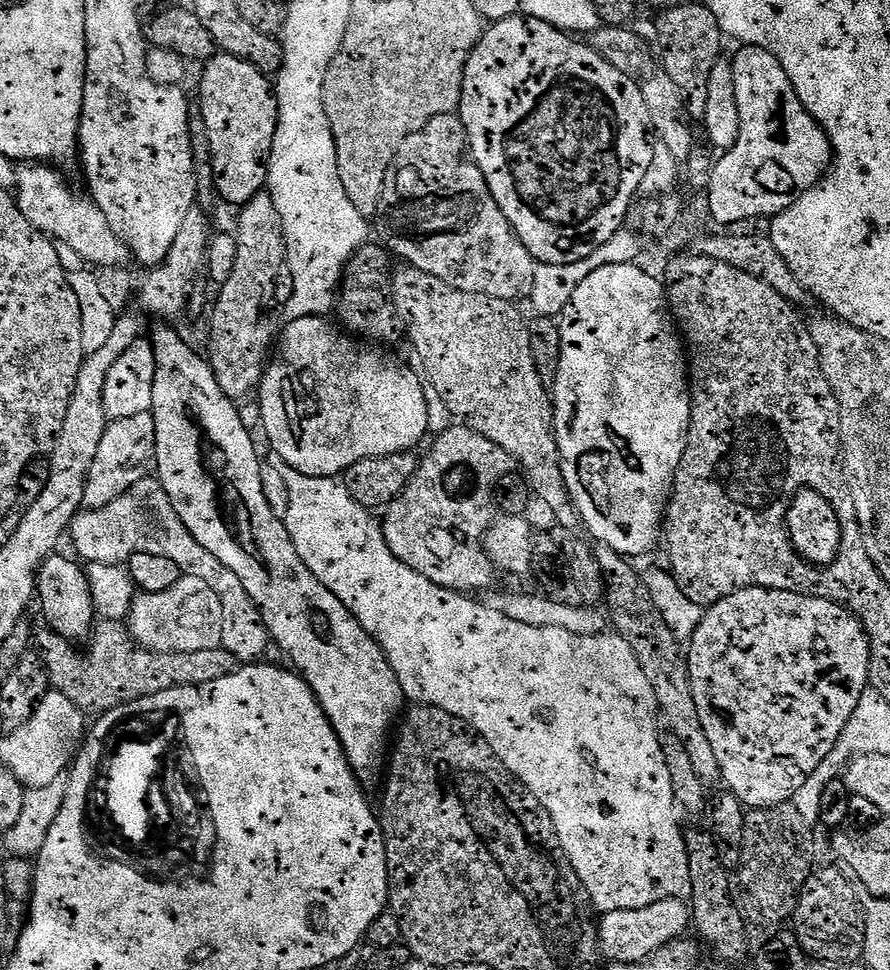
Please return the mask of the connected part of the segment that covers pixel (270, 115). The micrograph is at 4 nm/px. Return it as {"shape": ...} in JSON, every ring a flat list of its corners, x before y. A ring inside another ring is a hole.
{"shape":[[217,54,203,65,204,77,200,80,198,103,206,122,206,138,212,155,212,178,216,181,216,196,228,204,249,204,259,192,265,191,268,182,268,159,274,146,278,126,278,102,274,84,265,73,250,62,227,54]]}

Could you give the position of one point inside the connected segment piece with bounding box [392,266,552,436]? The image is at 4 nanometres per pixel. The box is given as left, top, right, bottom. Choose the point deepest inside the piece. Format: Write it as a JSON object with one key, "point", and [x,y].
{"point":[483,389]}

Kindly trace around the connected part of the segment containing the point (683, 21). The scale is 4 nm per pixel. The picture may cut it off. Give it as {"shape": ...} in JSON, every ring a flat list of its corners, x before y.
{"shape":[[685,2,677,8,663,9,659,16,656,40,654,39,659,67,674,81,674,86,678,86,678,94,682,98,689,121,703,121,710,74,722,59,720,47,726,44,726,37,718,26,718,18,714,18,714,14,710,14,710,10,706,10,698,2]]}

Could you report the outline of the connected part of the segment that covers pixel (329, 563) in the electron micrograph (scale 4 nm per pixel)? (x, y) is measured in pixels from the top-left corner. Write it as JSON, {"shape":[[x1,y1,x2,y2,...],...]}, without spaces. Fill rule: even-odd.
{"shape":[[285,467,284,488,288,491,288,509,282,512,286,530,290,534,290,542,294,542,294,550,298,550,298,558,306,562,310,574,350,610,350,614,370,634,370,638,384,651,384,657,390,662,390,670,398,678,404,691,405,701,413,705,425,704,438,710,446,710,446,714,454,714,462,722,466,722,486,742,490,742,490,750,498,754,504,763,504,769,509,776,515,776,520,783,526,785,530,794,542,802,546,814,554,822,554,830,560,839,562,850,574,866,582,886,586,886,586,894,592,900,593,909,603,914,614,910,642,910,646,906,654,906,654,902,684,898,691,893,690,862,688,847,684,844,685,829,680,829,676,821,678,805,674,798,674,786,670,778,670,766,666,766,666,758,662,754,662,746,658,742,658,722,662,718,660,707,654,698,654,686,642,674,642,666,630,650,624,639,615,634,602,636,579,636,570,634,570,630,543,628,542,626,526,626,522,622,514,622,514,618,506,618,506,614,498,614,498,610,490,610,487,603,478,601,471,595,462,592,452,592,449,588,430,582,430,578,422,578,406,562,398,562,394,554,390,554,390,546,386,546,384,525,376,520,371,511,363,508,350,494,343,479,331,476,307,476,296,468]]}

